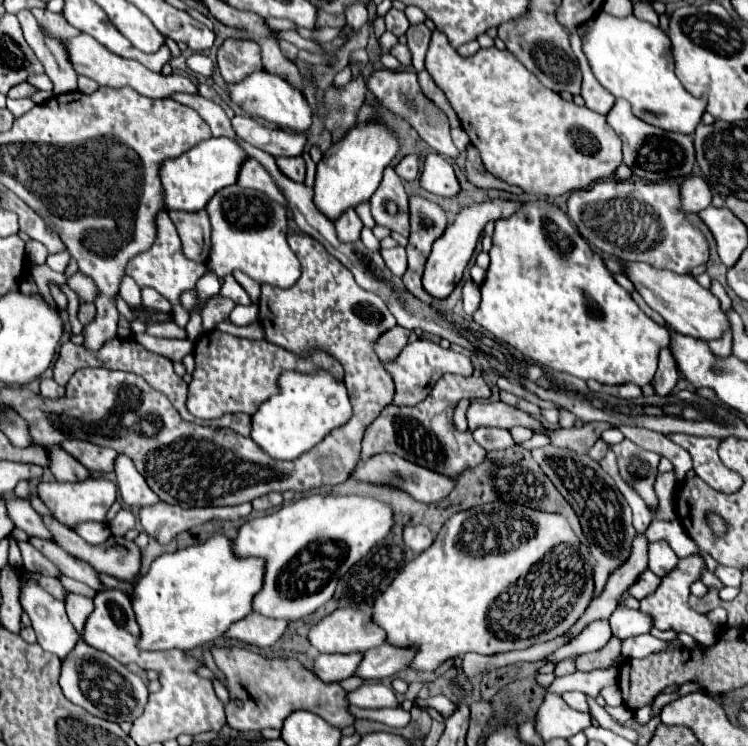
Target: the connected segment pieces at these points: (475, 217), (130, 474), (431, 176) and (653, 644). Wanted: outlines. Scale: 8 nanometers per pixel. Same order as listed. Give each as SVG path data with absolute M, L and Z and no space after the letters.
M488 200L488 202L482 202L482 204L470 204L470 206L462 208L460 214L456 216L456 220L446 228L444 236L440 236L440 240L436 240L436 244L432 248L432 254L426 262L426 270L424 270L424 276L422 276L422 284L424 284L426 292L432 294L434 298L450 296L454 286L462 280L464 268L468 266L468 262L474 254L476 242L478 242L480 234L484 232L486 224L512 216L522 204L524 202L518 202L518 200Z
M118 456L116 476L118 476L118 490L126 506L144 508L144 506L154 506L160 502L160 498L148 488L140 472L136 472L132 460L128 460L126 456Z
M428 154L424 158L420 186L438 196L456 196L460 190L452 164L440 154Z
M642 634L636 638L628 638L622 642L622 656L624 658L646 658L654 650L664 650L668 642L662 642L650 634Z

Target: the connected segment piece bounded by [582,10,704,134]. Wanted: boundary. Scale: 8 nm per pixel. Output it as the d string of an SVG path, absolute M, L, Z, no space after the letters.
M604 10L586 20L586 26L582 50L590 62L592 74L614 98L628 100L634 116L656 128L680 134L692 134L696 130L702 122L704 102L688 94L676 78L670 38L666 32L632 14L616 18Z

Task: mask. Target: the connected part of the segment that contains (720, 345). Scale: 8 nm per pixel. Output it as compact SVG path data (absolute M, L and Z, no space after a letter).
M728 328L720 338L712 340L708 344L710 344L712 352L716 352L716 356L730 356L730 352L732 352L732 330Z

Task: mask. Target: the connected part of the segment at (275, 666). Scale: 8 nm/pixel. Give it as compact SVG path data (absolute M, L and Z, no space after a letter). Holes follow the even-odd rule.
M212 646L210 648L218 670L226 676L230 686L230 702L226 704L226 722L234 730L280 730L292 710L310 710L336 728L354 724L354 716L348 712L346 690L340 684L324 684L310 668L296 658L266 658L240 646ZM236 702L242 702L238 706Z

